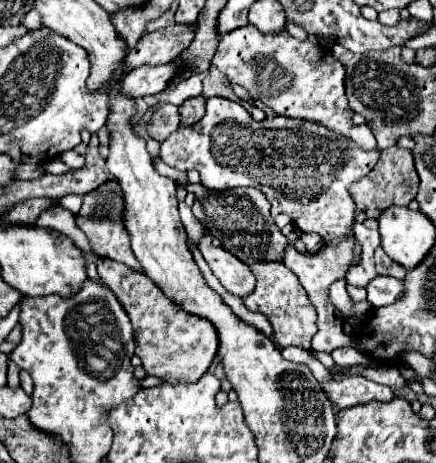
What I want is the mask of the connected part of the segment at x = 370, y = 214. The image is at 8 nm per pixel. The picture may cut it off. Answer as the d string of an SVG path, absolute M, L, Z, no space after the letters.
M398 146L382 150L374 170L366 178L350 184L350 196L356 202L356 222L378 218L378 214L382 214L382 210L388 210L390 206L408 206L416 198L418 182L420 180L414 168L414 156L410 150L402 150Z

